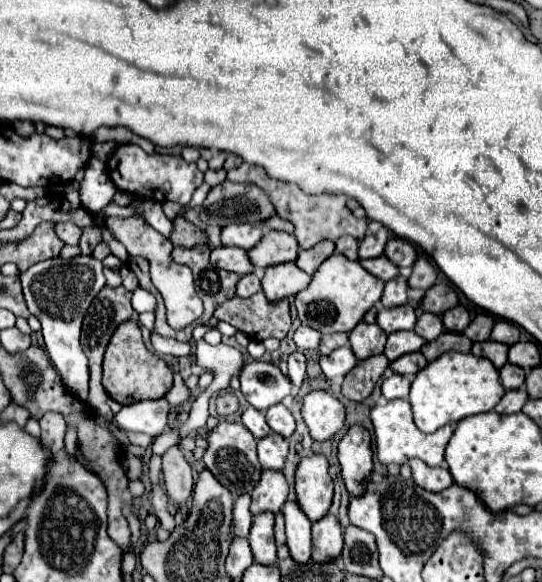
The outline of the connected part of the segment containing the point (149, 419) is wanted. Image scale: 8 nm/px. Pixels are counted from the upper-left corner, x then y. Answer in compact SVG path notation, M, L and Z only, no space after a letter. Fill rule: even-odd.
M146 399L122 406L114 415L116 423L126 431L142 432L152 438L158 437L168 425L170 403L162 399Z

